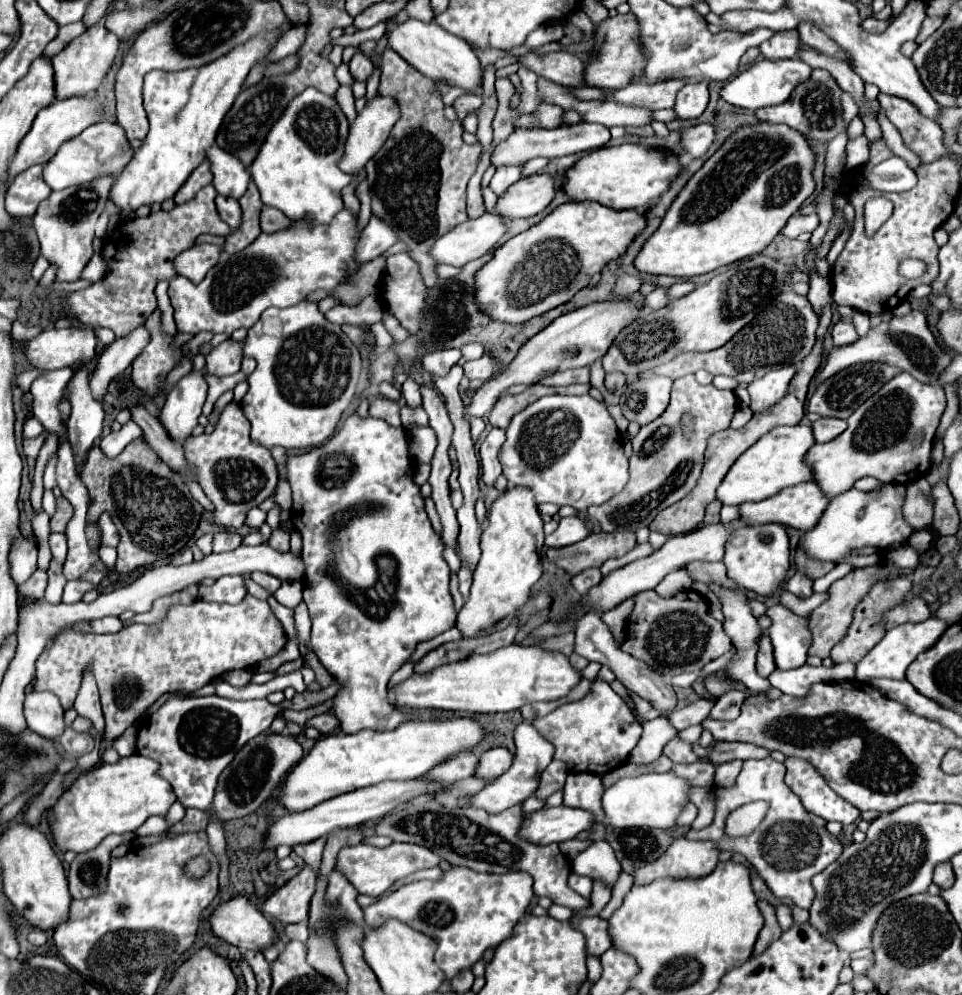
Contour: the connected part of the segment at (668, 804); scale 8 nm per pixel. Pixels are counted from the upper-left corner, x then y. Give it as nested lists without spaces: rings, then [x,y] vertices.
[[[674,771],[628,777],[628,779],[620,779],[618,783],[614,783],[612,787],[608,787],[604,791],[602,809],[604,809],[610,825],[614,825],[614,827],[621,829],[635,827],[669,829],[676,825],[680,811],[690,801],[688,799],[690,787],[692,785],[686,779],[674,775]]]

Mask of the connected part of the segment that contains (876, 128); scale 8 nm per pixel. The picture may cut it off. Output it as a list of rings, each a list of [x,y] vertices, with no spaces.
[[[866,115],[866,119],[862,119],[862,121],[864,121],[864,135],[866,135],[868,139],[878,139],[878,137],[882,137],[880,125],[878,125],[878,121],[876,121],[874,117]]]

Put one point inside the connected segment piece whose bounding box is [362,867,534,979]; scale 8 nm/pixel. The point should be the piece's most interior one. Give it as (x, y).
(466, 912)

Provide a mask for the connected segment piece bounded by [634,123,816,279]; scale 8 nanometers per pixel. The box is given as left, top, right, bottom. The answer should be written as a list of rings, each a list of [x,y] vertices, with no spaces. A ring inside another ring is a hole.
[[[758,123],[754,127],[740,127],[686,183],[670,211],[664,215],[658,231],[644,243],[644,251],[634,259],[634,267],[640,273],[690,279],[746,259],[754,253],[762,253],[796,209],[800,209],[814,193],[814,159],[816,155],[806,137],[786,125]]]

